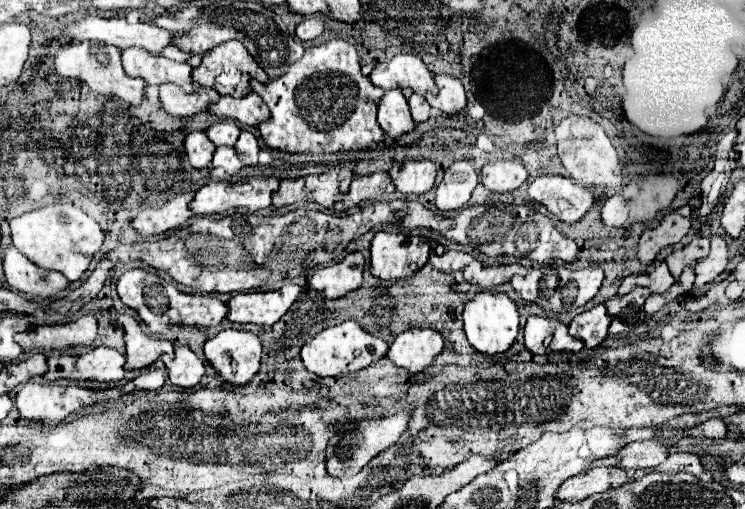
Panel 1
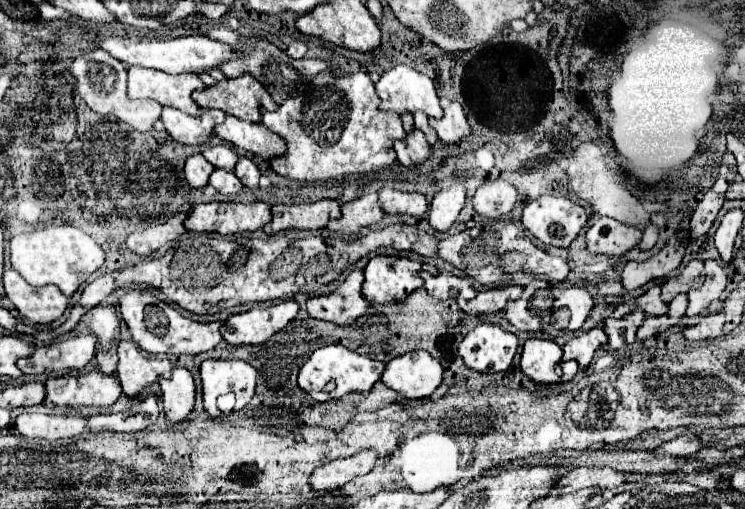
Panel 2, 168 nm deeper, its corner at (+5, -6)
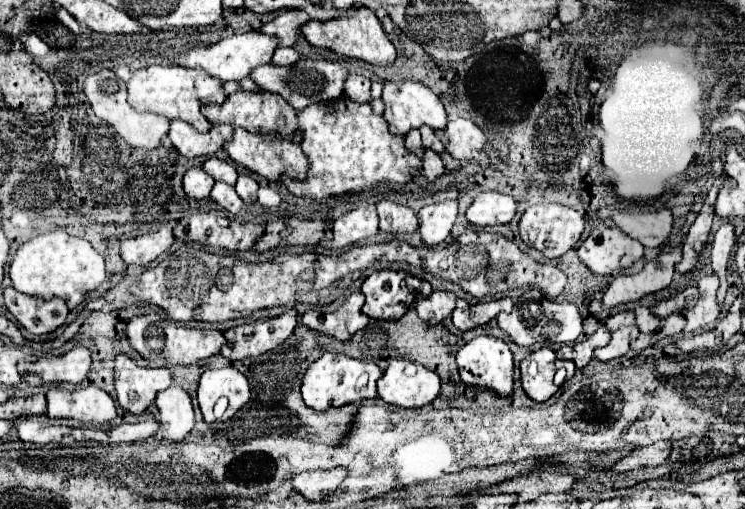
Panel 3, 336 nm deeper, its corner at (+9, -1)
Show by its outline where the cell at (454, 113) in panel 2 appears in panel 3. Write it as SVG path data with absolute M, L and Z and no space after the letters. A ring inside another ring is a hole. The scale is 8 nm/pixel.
M469 119L449 121L443 131L437 131L437 137L443 141L445 149L459 161L471 161L475 153L483 151L485 135Z

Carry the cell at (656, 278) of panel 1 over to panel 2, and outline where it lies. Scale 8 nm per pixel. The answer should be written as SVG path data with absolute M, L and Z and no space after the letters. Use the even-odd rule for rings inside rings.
M653 284L645 294L635 298L635 306L643 310L647 316L661 316L663 312L667 312L667 304L661 300L659 284Z

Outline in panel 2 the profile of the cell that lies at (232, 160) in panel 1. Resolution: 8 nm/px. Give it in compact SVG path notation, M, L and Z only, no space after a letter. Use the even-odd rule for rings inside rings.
M215 168L213 174L209 176L209 184L215 190L219 190L219 192L223 192L227 196L233 196L233 194L237 194L243 188L243 184L237 180L235 172L225 170L225 168Z

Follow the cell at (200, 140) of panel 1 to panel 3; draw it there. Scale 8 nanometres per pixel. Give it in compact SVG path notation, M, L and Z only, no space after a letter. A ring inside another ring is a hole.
M193 167L185 173L183 177L183 189L185 189L185 195L189 199L209 199L209 193L213 189L213 179L209 179L209 175L201 169L201 167Z

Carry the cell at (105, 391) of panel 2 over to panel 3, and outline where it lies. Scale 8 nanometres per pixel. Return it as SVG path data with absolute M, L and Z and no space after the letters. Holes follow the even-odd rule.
M53 385L47 391L47 407L47 417L51 419L77 419L85 425L107 425L117 417L111 395L95 385L73 391Z

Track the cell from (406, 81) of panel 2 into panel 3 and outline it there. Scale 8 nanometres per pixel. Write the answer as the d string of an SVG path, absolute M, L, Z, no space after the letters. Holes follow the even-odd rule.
M385 81L385 89L383 89L383 103L385 103L385 121L391 129L391 133L405 137L411 129L419 129L423 125L431 127L431 129L445 129L447 125L447 113L445 107L441 103L441 99L425 85L415 83L415 81Z

